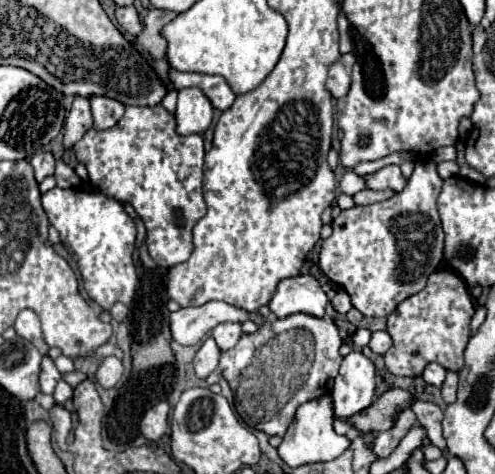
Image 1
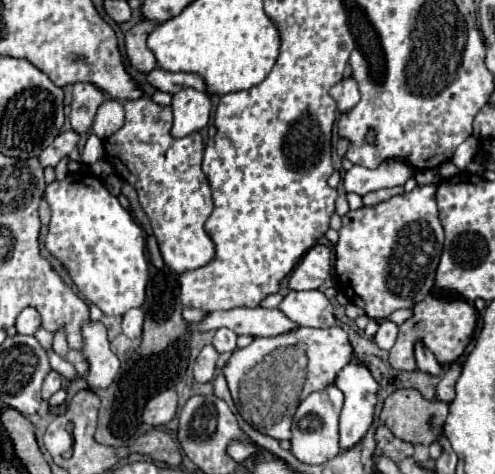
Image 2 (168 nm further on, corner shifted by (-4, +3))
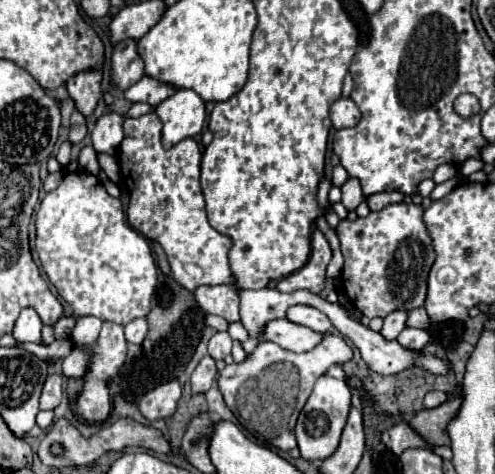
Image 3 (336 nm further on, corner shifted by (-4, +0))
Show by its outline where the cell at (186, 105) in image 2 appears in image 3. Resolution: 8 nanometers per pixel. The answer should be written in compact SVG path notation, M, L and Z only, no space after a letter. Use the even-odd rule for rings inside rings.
M177 89L155 107L155 113L163 125L161 143L165 149L187 137L195 137L205 123L205 103L193 89Z

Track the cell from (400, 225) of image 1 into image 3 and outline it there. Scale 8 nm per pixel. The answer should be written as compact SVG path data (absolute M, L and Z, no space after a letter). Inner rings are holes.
M395 203L381 211L369 213L365 219L345 219L335 231L345 257L341 271L343 287L353 305L365 317L385 317L395 309L411 311L423 307L427 275L435 261L431 237L423 223L423 207L413 203Z

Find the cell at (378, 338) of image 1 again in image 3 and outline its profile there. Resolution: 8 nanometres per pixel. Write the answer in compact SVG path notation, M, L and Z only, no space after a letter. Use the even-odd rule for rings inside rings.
M391 311L385 317L385 325L381 329L381 335L385 339L397 339L397 335L405 329L405 321L407 321L407 311Z

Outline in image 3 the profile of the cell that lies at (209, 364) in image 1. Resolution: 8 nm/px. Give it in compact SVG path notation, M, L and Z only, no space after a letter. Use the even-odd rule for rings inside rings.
M205 355L201 359L201 363L197 365L197 369L193 371L191 375L191 387L193 387L193 393L207 393L211 383L215 381L217 377L217 367L215 367L215 361Z

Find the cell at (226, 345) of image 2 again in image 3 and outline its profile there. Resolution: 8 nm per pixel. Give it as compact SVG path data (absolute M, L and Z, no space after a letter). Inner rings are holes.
M215 333L209 341L209 355L215 361L219 361L231 353L231 345L233 345L233 339L229 337L229 333Z

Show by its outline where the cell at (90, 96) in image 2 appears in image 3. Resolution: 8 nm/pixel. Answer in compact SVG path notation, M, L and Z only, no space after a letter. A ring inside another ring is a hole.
M85 69L75 77L67 79L67 91L75 101L75 107L83 115L91 115L97 101L101 99L101 71L99 69Z

